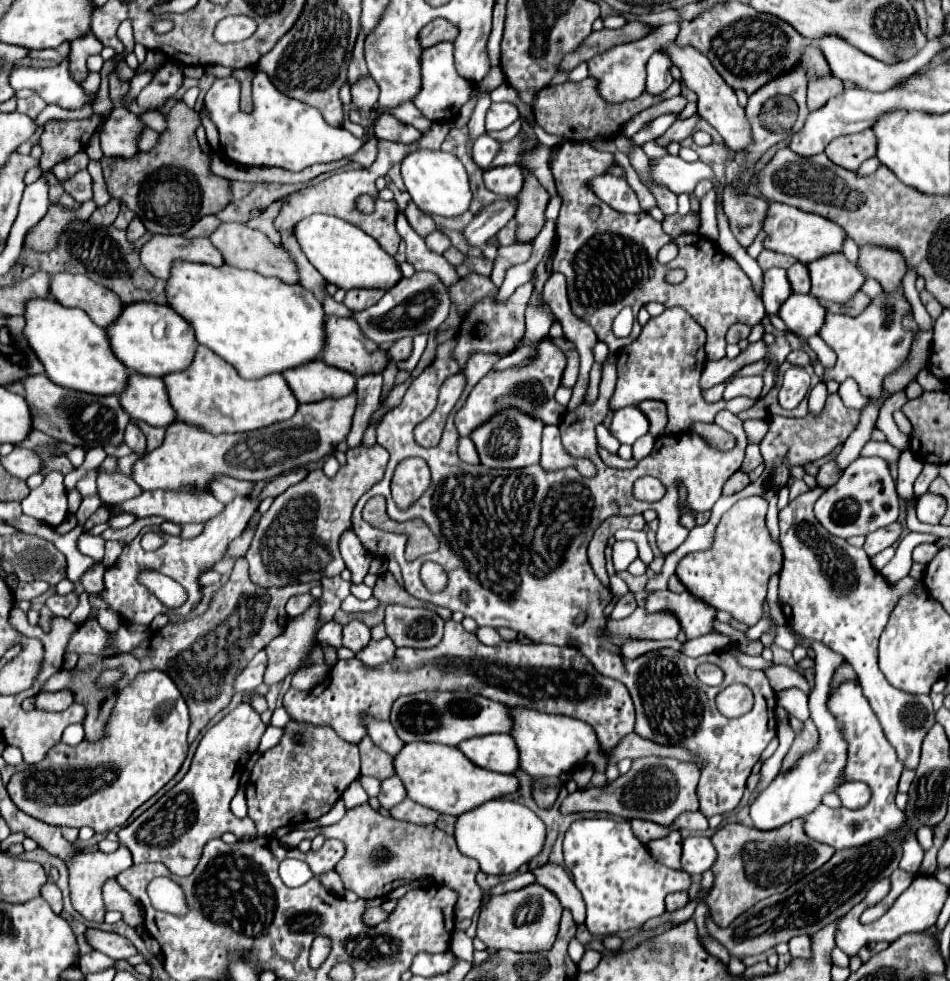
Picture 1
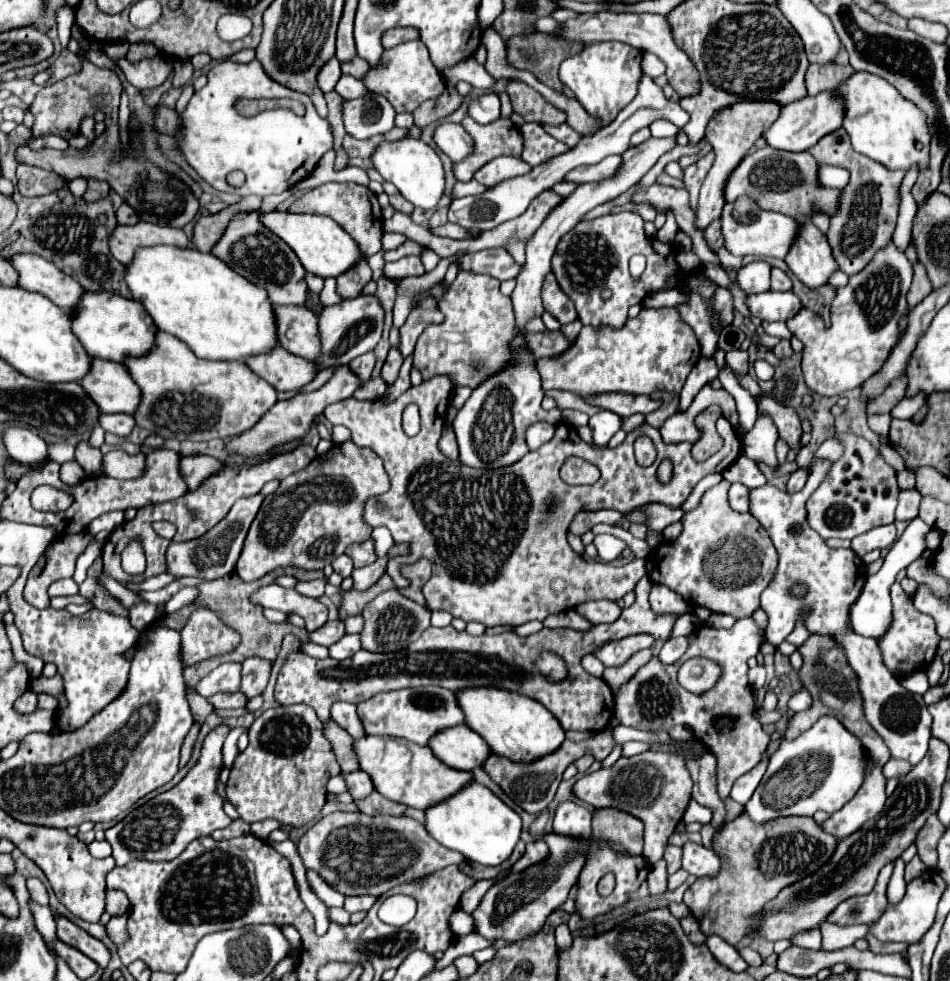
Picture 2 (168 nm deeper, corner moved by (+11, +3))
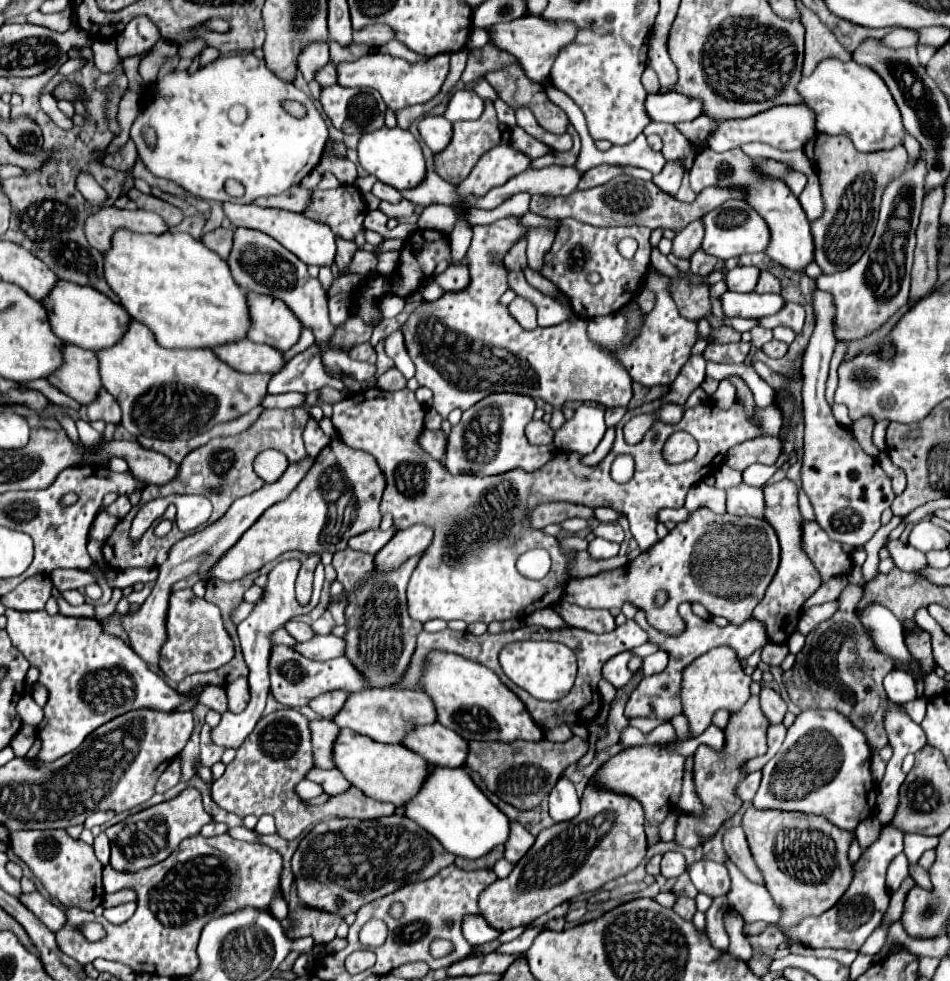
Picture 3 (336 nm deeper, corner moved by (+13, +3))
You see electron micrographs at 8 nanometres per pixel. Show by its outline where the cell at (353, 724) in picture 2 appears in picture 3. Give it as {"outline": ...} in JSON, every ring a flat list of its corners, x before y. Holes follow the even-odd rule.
{"outline":[[331,690,331,692,327,692,327,694,321,694,319,698,313,698,313,700,309,702,309,706,311,706,319,716,331,720,331,718,343,708,343,702,347,700,347,696,349,696,349,694,345,694,343,690]]}

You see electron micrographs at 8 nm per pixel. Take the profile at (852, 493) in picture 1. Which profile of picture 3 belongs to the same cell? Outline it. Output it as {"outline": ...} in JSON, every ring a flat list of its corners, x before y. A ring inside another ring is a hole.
{"outline":[[813,292,813,314,815,328,809,346,803,354,803,422,805,422,805,444,803,444,803,466,801,466,801,488,809,496,817,524,829,534,829,538,849,544,853,548,863,546,881,528,881,514,895,500,891,480,879,466,877,458,865,454,851,432,839,426,825,400,825,380,829,372,829,360,835,348,835,304,831,294]]}

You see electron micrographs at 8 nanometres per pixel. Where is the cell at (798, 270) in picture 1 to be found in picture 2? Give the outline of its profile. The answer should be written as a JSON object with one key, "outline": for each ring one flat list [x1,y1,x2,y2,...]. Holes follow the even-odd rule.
{"outline":[[779,268,771,270,771,290,777,290,777,292,791,290,791,278]]}

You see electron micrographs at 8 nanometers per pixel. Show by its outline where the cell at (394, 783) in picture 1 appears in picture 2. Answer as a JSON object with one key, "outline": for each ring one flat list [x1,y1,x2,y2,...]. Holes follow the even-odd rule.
{"outline":[[357,770,357,772,351,772,351,774,343,774,345,780,347,780,347,786,349,786,349,792,355,800,361,800,361,798,367,798,371,792,375,792,375,786,371,782,371,778]]}

